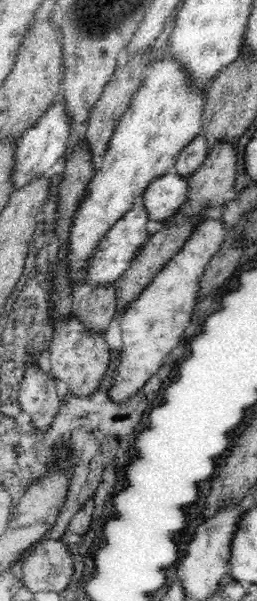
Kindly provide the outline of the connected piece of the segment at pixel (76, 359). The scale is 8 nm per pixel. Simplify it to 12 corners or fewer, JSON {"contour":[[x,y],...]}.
{"contour":[[79,317],[59,321],[51,375],[85,396],[113,361],[103,330]]}

